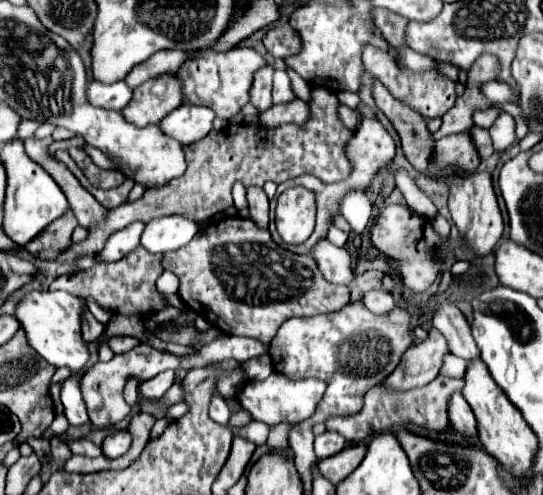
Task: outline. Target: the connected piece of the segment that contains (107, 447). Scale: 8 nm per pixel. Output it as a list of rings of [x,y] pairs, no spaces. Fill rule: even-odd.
[[[119,430],[115,434],[109,434],[101,442],[103,456],[107,456],[107,458],[119,458],[121,454],[125,454],[129,450],[129,446],[131,446],[131,434],[127,430]]]

